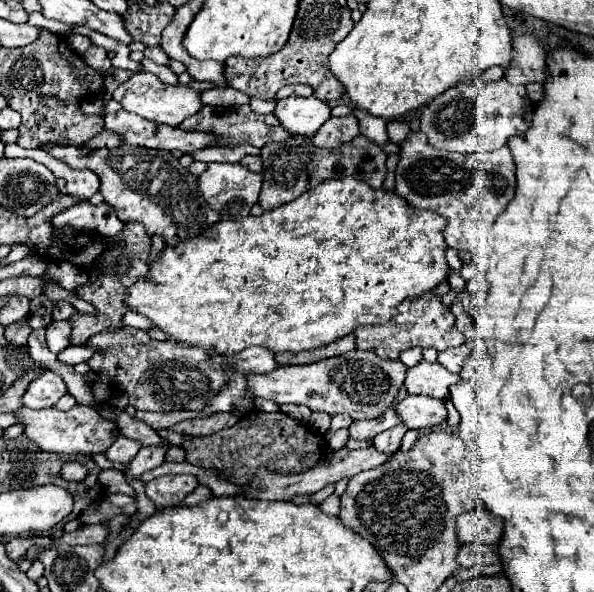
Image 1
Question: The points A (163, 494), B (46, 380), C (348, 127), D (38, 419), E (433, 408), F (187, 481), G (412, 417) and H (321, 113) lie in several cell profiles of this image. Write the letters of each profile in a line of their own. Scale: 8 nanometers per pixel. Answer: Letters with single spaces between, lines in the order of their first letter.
A F
B
C
D
E G
H

